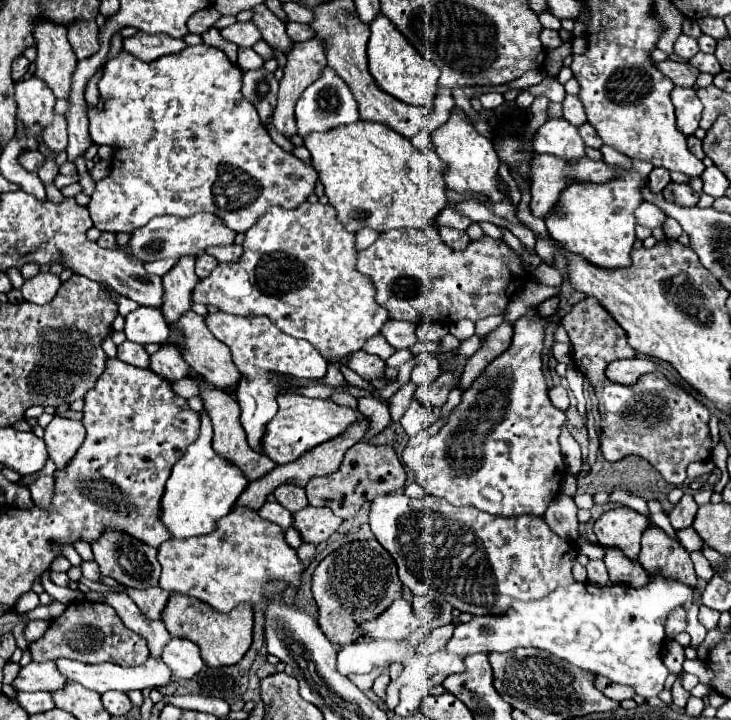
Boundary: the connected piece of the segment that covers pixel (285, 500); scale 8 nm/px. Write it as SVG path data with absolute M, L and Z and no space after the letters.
M283 484L279 486L275 492L275 498L281 506L285 506L289 512L297 512L301 508L307 506L307 498L305 498L305 490L295 486L295 484Z

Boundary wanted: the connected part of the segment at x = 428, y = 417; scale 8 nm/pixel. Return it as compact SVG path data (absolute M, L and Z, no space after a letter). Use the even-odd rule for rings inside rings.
M413 400L399 422L401 422L403 430L407 432L407 436L417 436L419 432L427 430L435 422L435 418L429 408L425 408L419 400Z

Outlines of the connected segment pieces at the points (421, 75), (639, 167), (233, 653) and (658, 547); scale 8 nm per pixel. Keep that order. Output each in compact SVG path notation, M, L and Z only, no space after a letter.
M383 14L373 20L371 24L371 38L367 44L367 58L369 58L369 72L379 84L381 90L391 94L393 98L411 104L411 106L431 106L437 90L439 68L425 60L405 38L391 26Z
M635 160L633 164L635 164L633 172L627 172L627 170L617 166L617 170L621 170L623 174L621 174L621 178L615 178L613 182L607 182L607 184L581 182L581 184L573 184L573 186L565 188L561 192L559 202L565 208L565 216L563 218L547 216L545 222L547 222L547 230L549 230L551 238L563 250L585 258L587 262L591 262L597 268L627 268L627 266L631 266L631 250L633 250L633 242L635 242L635 216L633 216L633 210L643 202L641 186L645 184L645 178L653 170L653 166L649 162L643 162L643 160Z
M173 594L161 614L161 620L165 622L167 630L173 636L179 638L187 638L191 642L195 642L201 648L201 658L207 666L233 666L237 664L245 652L251 646L251 628L253 628L253 610L249 604L239 604L235 606L235 610L227 612L227 614L219 614L217 610L213 610L211 606L207 606L205 602L199 602L191 596L185 594Z
M649 526L643 534L639 564L649 574L651 570L659 570L661 574L667 574L667 578L675 578L675 582L687 582L687 586L697 584L689 552L679 544L679 540L669 538L657 526Z

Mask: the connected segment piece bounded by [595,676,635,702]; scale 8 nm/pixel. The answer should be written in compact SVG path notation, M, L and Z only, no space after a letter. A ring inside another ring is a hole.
M597 676L595 680L595 686L611 700L625 700L625 698L633 698L635 696L635 690L631 690L631 686L623 686L623 684L615 684L611 682L609 678L603 678L603 676Z

